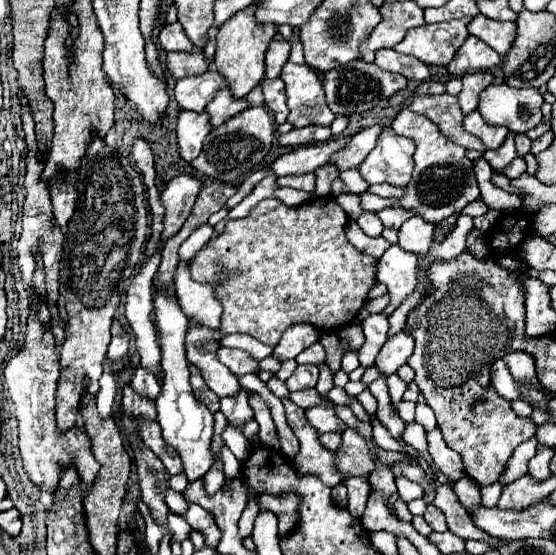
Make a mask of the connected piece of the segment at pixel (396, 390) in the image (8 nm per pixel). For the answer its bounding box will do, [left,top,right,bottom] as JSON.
[386,373,406,403]

